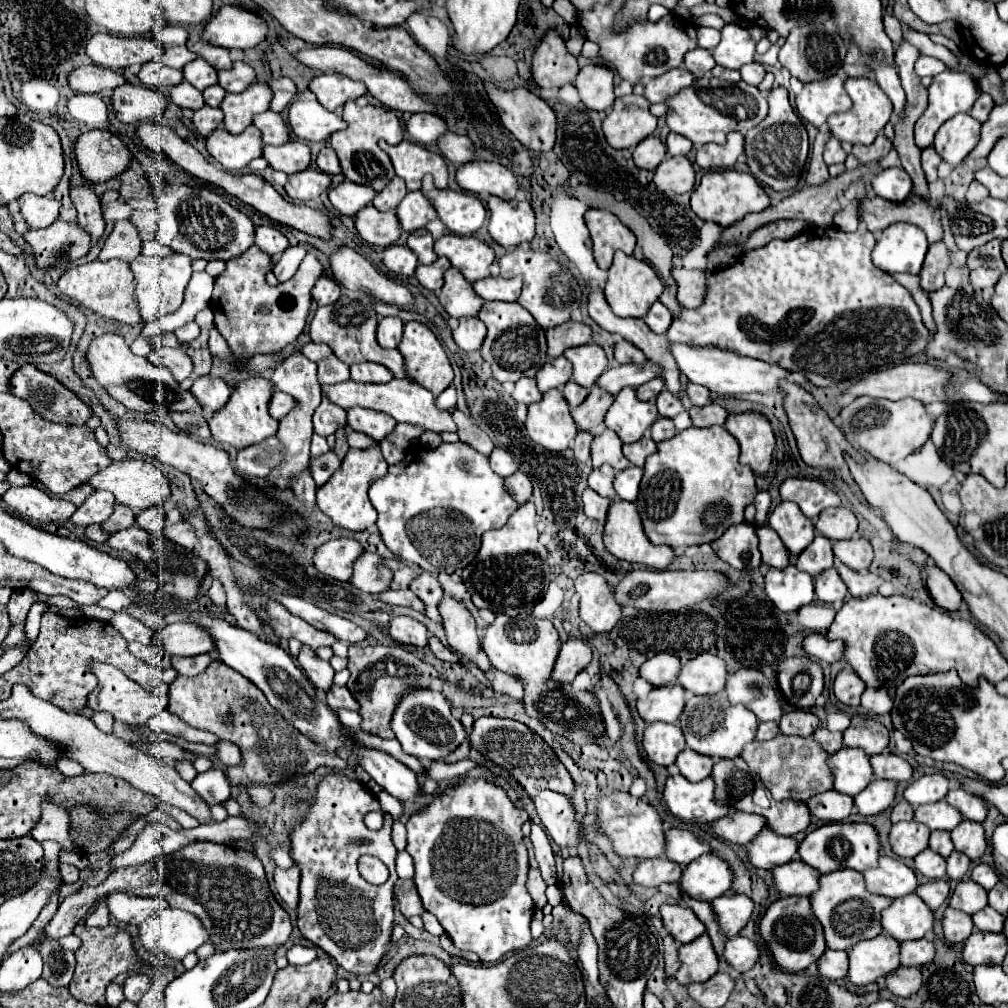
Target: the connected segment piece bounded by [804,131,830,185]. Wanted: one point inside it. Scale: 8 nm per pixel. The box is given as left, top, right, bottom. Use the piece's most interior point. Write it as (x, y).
(817, 173)

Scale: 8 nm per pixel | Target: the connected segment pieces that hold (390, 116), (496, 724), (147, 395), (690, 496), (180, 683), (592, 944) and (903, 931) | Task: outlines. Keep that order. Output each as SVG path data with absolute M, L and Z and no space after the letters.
M348 101L342 107L342 119L348 123L348 127L344 131L332 133L328 141L332 143L332 149L340 159L344 177L354 183L368 185L374 191L382 191L386 183L394 177L394 167L390 163L390 157L378 147L378 139L386 139L390 143L402 141L402 125L396 113L386 107L374 107L374 105L358 107L354 101Z
M480 717L472 725L472 733L468 735L468 741L472 749L476 749L480 755L486 757L486 761L492 761L504 771L508 771L510 777L514 777L530 797L544 789L564 795L574 793L574 781L570 779L564 765L558 761L554 751L544 743L542 737L538 737L520 721L500 719L500 717Z
M104 333L92 339L86 351L86 361L90 365L92 377L108 391L108 395L132 411L148 413L158 407L164 407L166 411L190 411L198 407L190 391L180 389L166 367L152 365L148 359L134 355L124 339L116 333Z
M690 427L668 441L658 443L658 451L648 457L636 507L646 537L654 545L690 547L712 543L732 525L744 521L744 509L758 493L752 469L738 463L740 447L732 435L716 427Z
M212 661L206 671L196 677L176 677L170 685L170 705L167 709L190 727L210 731L218 739L232 741L240 747L240 765L230 767L226 773L232 787L276 787L296 779L296 775L308 775L320 765L346 769L346 763L334 751L324 751L324 747L300 735L300 731L296 731L290 723L284 723L260 689L252 687L244 675L232 671L232 667L220 661Z
M586 927L586 929L584 929L582 943L580 943L580 949L578 949L578 959L580 959L582 967L584 967L584 971L586 971L586 977L588 977L590 985L594 987L596 995L598 995L598 997L604 997L604 995L606 995L606 991L604 991L604 987L600 985L600 981L598 981L596 951L598 951L598 947L596 947L596 941L594 941L594 937L592 937L590 929Z
M916 893L894 899L882 915L882 931L896 941L922 939L928 931L932 931L932 923L932 911Z

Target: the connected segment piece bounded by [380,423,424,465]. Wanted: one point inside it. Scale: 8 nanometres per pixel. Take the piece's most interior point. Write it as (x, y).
(394, 447)

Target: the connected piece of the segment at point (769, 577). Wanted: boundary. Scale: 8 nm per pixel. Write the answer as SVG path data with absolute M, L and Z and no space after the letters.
M794 565L766 573L766 595L784 613L794 613L814 601L814 579Z

